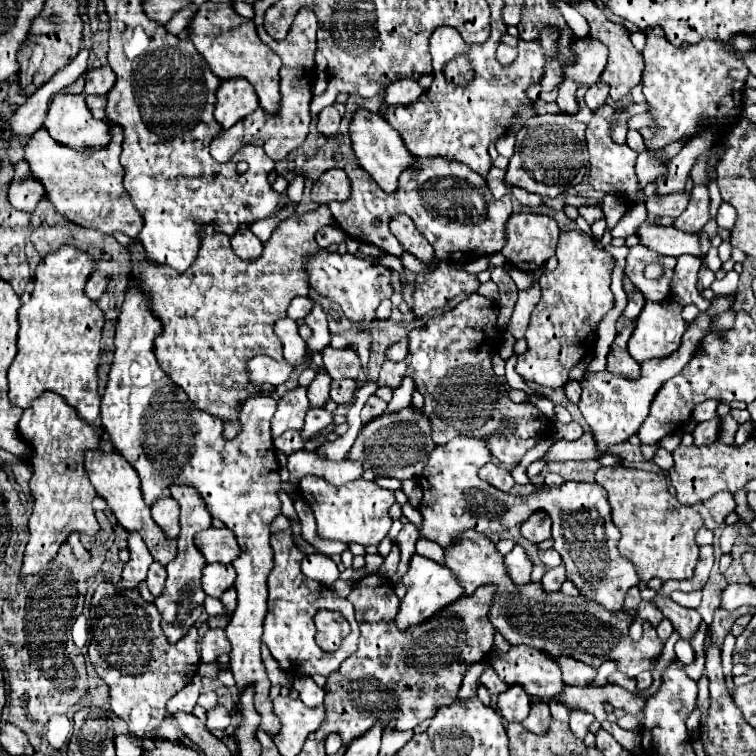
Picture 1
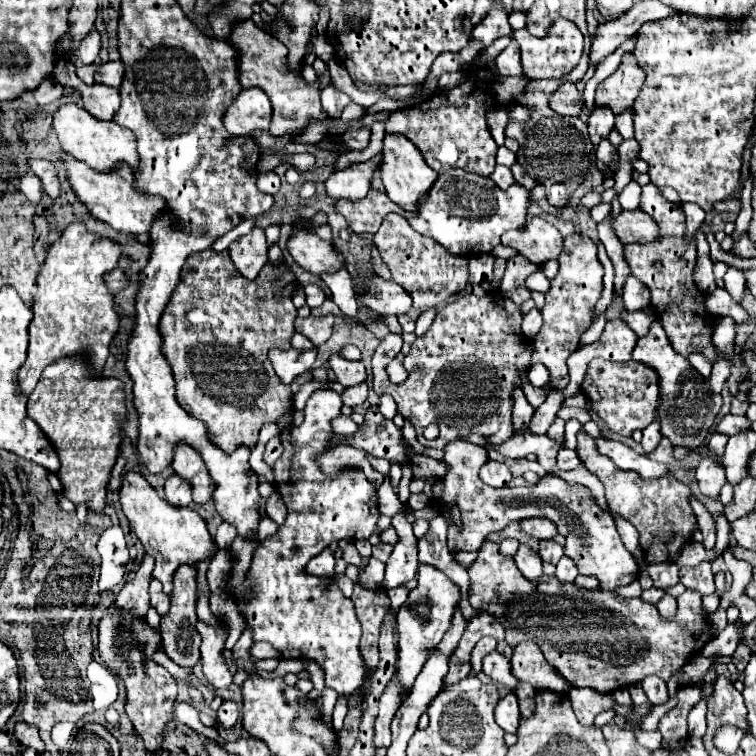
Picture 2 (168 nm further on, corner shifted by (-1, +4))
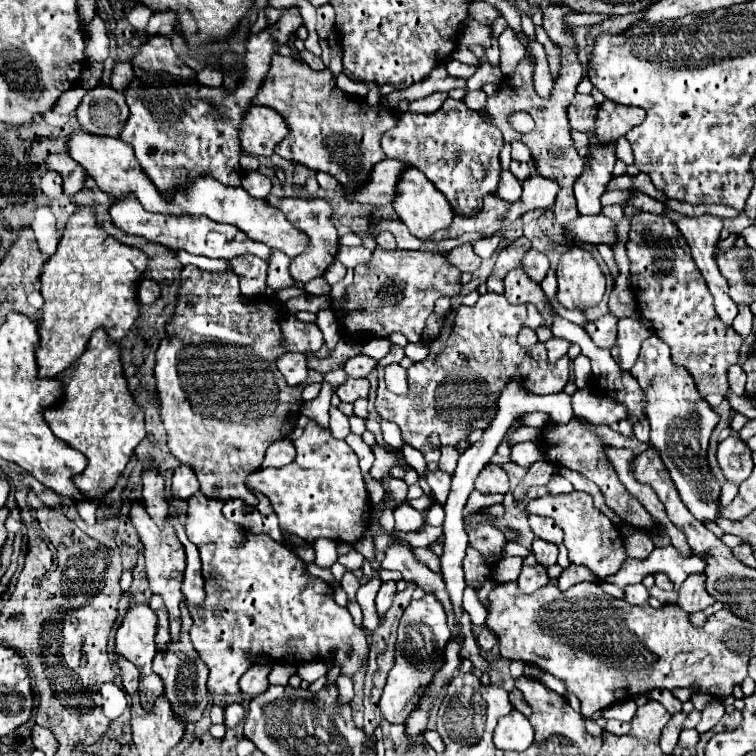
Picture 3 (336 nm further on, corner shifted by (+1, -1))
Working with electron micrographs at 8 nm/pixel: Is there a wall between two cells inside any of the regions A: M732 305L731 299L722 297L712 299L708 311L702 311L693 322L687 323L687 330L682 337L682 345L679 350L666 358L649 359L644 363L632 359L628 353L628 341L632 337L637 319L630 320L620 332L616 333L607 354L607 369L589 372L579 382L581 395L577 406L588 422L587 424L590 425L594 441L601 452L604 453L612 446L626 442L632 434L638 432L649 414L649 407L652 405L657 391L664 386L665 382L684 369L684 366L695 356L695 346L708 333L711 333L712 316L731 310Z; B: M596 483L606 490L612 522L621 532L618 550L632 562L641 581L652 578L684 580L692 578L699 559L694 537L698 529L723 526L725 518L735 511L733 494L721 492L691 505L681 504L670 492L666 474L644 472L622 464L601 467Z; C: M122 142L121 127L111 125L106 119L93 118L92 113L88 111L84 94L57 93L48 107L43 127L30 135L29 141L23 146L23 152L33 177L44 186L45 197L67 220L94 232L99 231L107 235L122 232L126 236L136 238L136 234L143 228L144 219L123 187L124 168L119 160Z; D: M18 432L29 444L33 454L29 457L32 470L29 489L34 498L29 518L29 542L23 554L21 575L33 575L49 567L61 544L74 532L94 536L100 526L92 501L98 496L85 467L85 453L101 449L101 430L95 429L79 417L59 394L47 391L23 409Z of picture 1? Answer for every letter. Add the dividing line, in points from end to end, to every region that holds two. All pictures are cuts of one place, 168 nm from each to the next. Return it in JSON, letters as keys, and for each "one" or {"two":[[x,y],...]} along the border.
{"A":{"two":[[641,363],[639,375],[632,378],[606,369]]},"B":"one","C":{"two":[[110,124],[110,140],[100,149],[91,152],[59,143],[43,126]]},"D":"one"}

